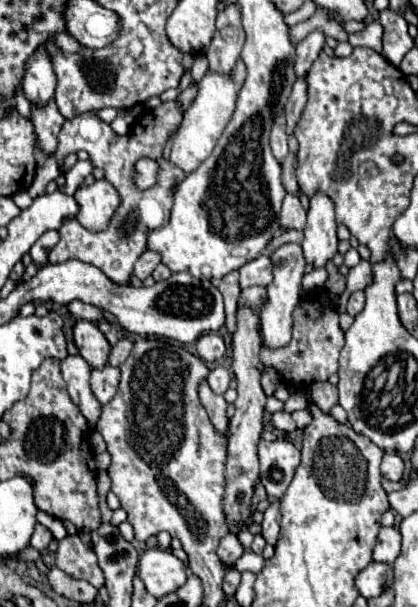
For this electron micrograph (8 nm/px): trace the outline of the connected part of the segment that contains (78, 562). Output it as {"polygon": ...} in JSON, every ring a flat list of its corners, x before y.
{"polygon":[[77,533,59,539,57,545,59,547,55,553,57,555,55,563,59,569,63,569,75,579,85,579,91,582,97,589,105,584,103,571,97,565,97,557,93,549,89,549]]}

